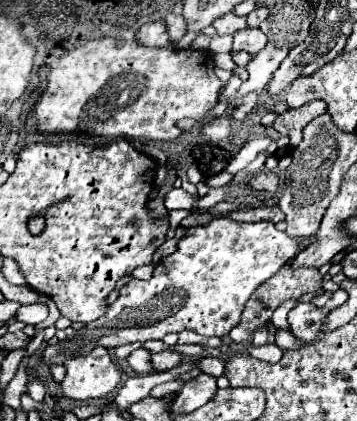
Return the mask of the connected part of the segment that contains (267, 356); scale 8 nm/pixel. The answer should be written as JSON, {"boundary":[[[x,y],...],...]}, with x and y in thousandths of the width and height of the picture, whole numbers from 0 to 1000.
{"boundary":[[[734,819],[734,824],[700,824],[695,838],[717,853],[734,853],[734,857],[751,857],[751,862],[773,862],[790,843],[790,829],[779,819]]]}

